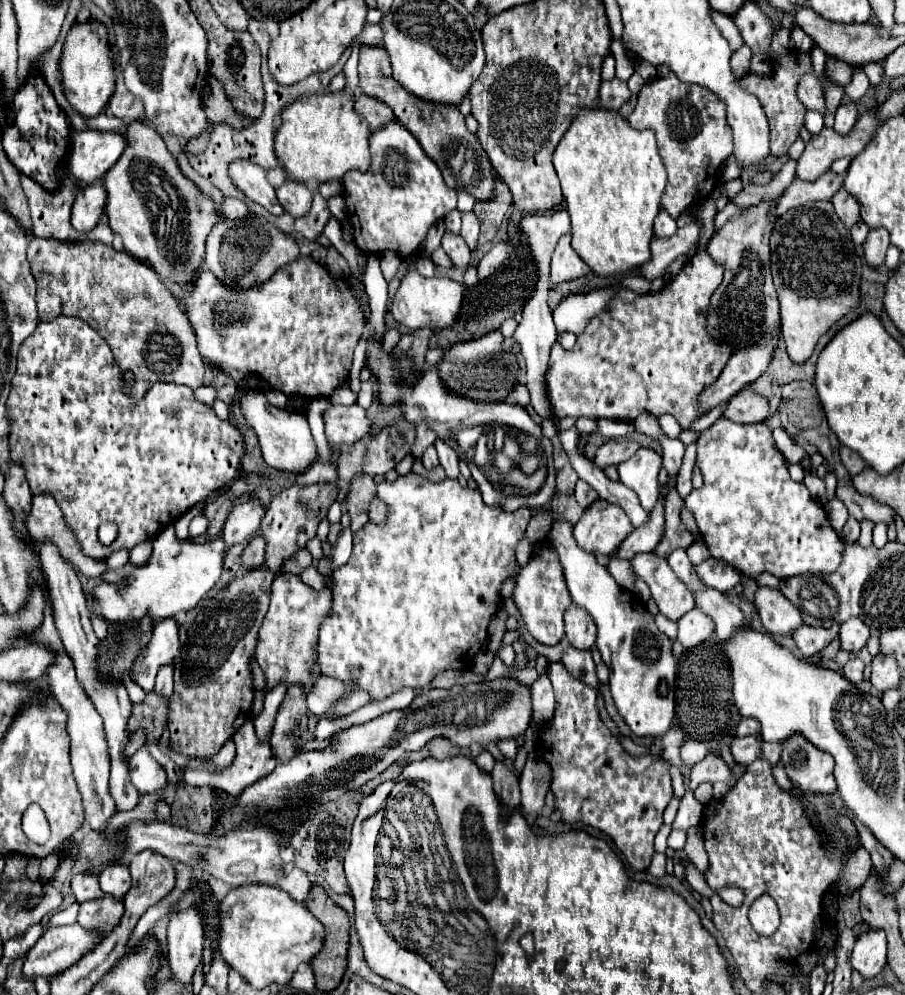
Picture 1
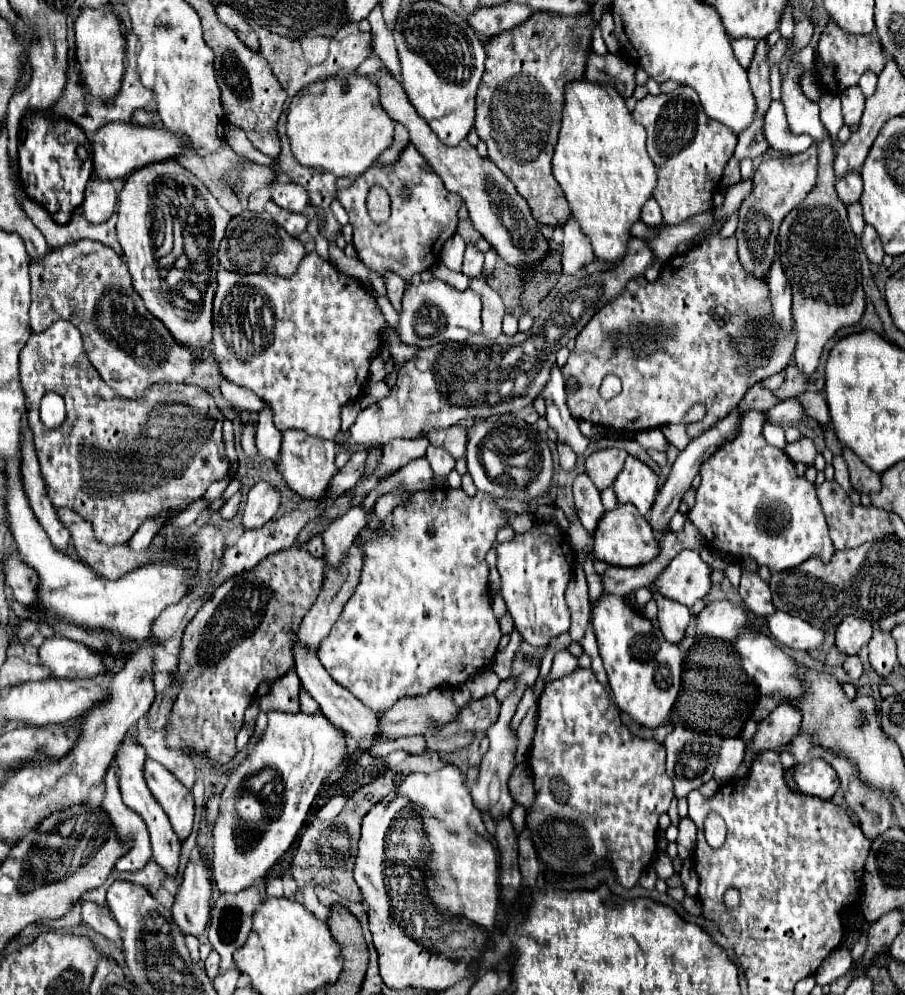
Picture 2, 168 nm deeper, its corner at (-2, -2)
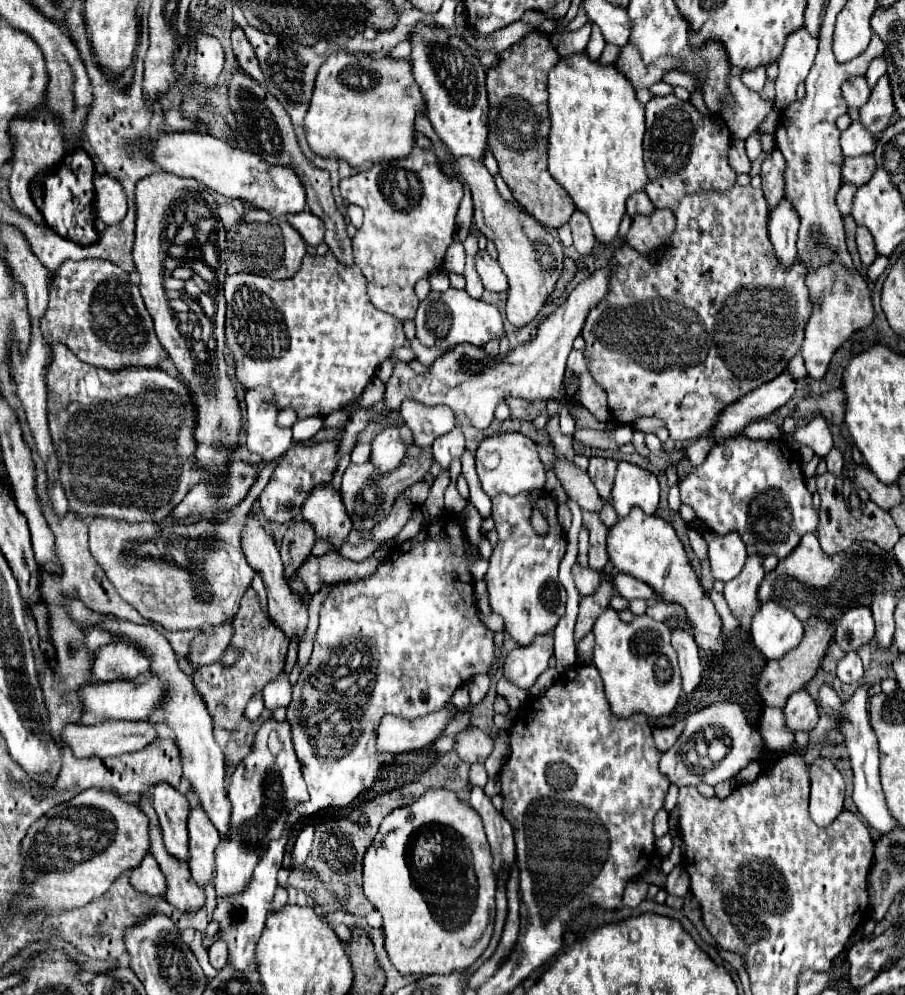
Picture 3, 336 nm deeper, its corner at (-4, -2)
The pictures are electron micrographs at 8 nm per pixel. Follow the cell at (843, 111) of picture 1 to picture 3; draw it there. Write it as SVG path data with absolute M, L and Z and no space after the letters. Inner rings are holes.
M851 77L843 83L843 97L849 107L859 109L861 105L867 103L869 95L871 95L871 89L869 89L865 77Z

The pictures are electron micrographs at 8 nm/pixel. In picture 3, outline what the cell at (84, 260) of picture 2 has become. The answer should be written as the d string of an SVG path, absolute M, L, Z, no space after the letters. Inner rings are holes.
M65 261L57 275L51 279L49 285L49 309L41 321L41 333L49 341L67 343L67 347L85 363L95 367L103 367L109 371L119 371L127 365L141 365L141 367L157 367L161 359L167 357L165 349L161 347L159 339L153 331L153 319L147 313L143 299L139 295L139 287L131 283L129 275L109 263L109 261Z

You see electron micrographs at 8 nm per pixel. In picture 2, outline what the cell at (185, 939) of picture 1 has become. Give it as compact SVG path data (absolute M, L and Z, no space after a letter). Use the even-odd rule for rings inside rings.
M203 859L187 865L183 873L183 883L177 891L175 903L171 907L173 921L181 933L191 933L199 937L209 923L209 901L211 901L211 871Z

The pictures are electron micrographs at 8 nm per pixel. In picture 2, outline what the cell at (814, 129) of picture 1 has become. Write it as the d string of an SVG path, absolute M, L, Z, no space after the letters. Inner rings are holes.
M771 103L765 113L765 137L773 149L785 153L805 151L814 141L807 134L793 135L791 131L787 131L785 111L781 103Z

